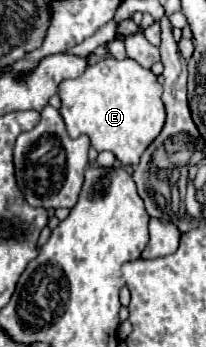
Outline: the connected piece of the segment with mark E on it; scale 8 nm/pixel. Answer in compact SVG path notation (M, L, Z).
M106 57L90 67L86 67L86 71L76 77L76 79L66 79L60 83L58 89L62 107L60 107L60 115L66 123L68 135L72 139L80 137L80 135L88 135L92 141L92 147L96 151L112 151L116 155L116 159L122 165L138 165L144 149L158 137L158 133L162 131L166 113L164 113L164 103L162 103L162 85L158 83L156 75L150 69L140 67L134 59L124 59L124 61L116 61L112 57Z

